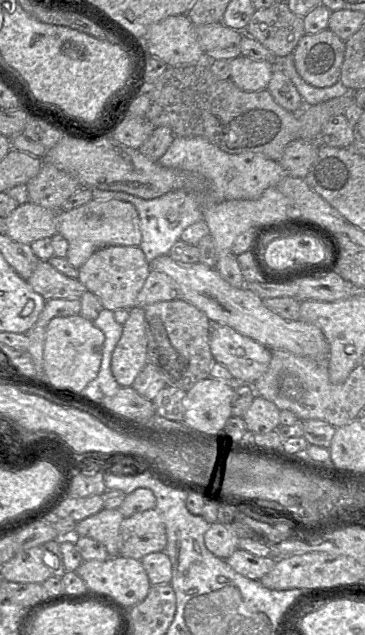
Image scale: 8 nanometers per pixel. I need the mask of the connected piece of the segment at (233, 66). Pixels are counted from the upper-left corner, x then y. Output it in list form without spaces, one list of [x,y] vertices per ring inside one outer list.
[[[240,55],[230,60],[230,80],[241,90],[255,92],[267,88],[276,68],[268,61]]]

